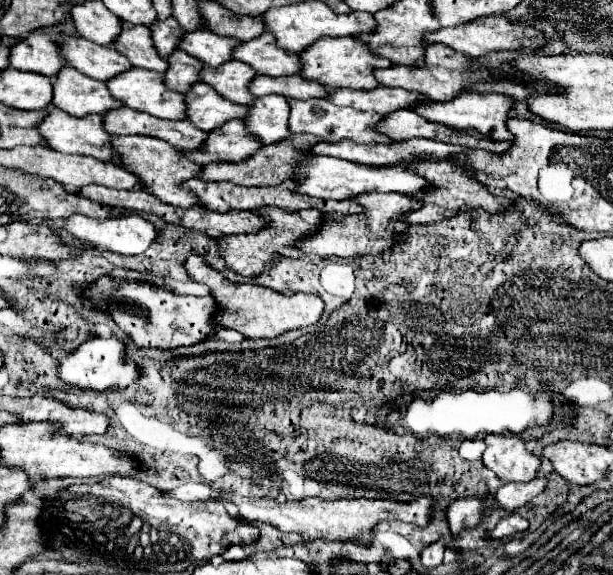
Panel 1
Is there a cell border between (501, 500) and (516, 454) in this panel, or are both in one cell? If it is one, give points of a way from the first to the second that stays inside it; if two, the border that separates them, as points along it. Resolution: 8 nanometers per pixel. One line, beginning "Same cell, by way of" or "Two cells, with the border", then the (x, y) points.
Two cells, with the border (504, 483), (530, 482), (531, 480), (533, 480), (533, 478), (536, 478), (538, 476), (538, 471), (540, 471)

